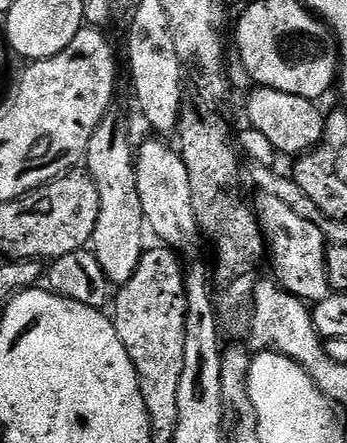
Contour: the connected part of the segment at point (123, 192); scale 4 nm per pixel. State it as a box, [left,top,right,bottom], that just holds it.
[86,114,146,286]

